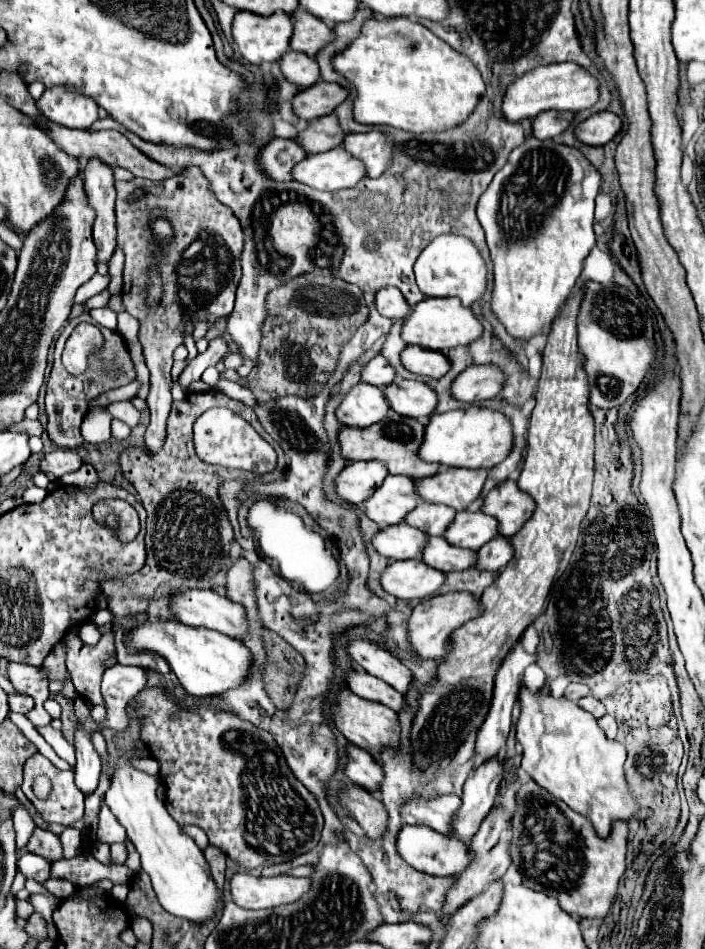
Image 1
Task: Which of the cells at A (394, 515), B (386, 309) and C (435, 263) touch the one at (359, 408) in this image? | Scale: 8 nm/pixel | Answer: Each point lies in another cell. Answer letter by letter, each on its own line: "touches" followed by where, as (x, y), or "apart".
A: apart
B: apart
C: apart

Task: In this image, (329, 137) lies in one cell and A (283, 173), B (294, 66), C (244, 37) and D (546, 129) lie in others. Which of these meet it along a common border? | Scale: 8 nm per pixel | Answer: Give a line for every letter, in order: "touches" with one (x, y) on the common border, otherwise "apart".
A: touches (301, 147)
B: apart
C: apart
D: apart

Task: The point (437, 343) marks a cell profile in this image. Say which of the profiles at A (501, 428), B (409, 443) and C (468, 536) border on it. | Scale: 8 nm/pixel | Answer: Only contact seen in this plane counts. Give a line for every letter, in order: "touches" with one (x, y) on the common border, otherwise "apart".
A: apart
B: apart
C: apart

